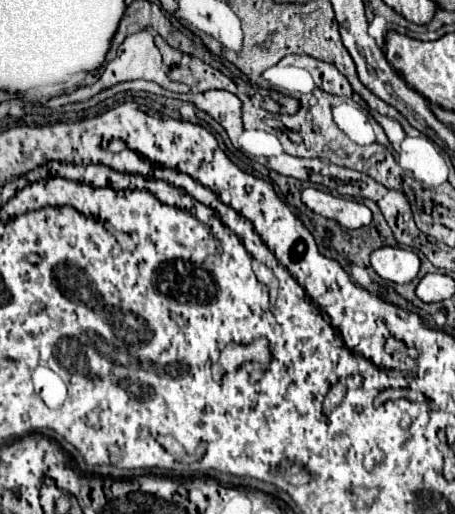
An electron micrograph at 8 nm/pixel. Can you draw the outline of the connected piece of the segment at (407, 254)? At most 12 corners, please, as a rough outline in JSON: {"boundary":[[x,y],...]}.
{"boundary":[[383,246],[371,254],[375,272],[395,284],[411,282],[419,256]]}

